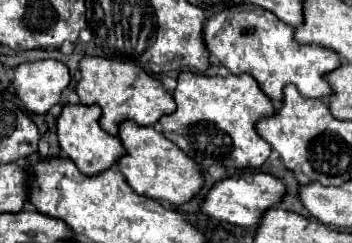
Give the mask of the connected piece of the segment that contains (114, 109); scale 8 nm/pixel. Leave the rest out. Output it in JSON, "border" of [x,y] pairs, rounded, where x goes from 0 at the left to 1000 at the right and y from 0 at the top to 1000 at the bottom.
{"border":[[[239,230],[227,247],[227,305],[233,321],[216,346],[216,387],[227,420],[278,428],[290,444],[284,519],[318,560],[335,543],[335,510],[352,494],[381,494],[398,519],[432,519],[449,502],[455,477],[500,444],[489,387],[466,370],[455,329],[432,321],[420,296],[409,296],[398,272],[375,255],[307,247],[284,230]]]}

